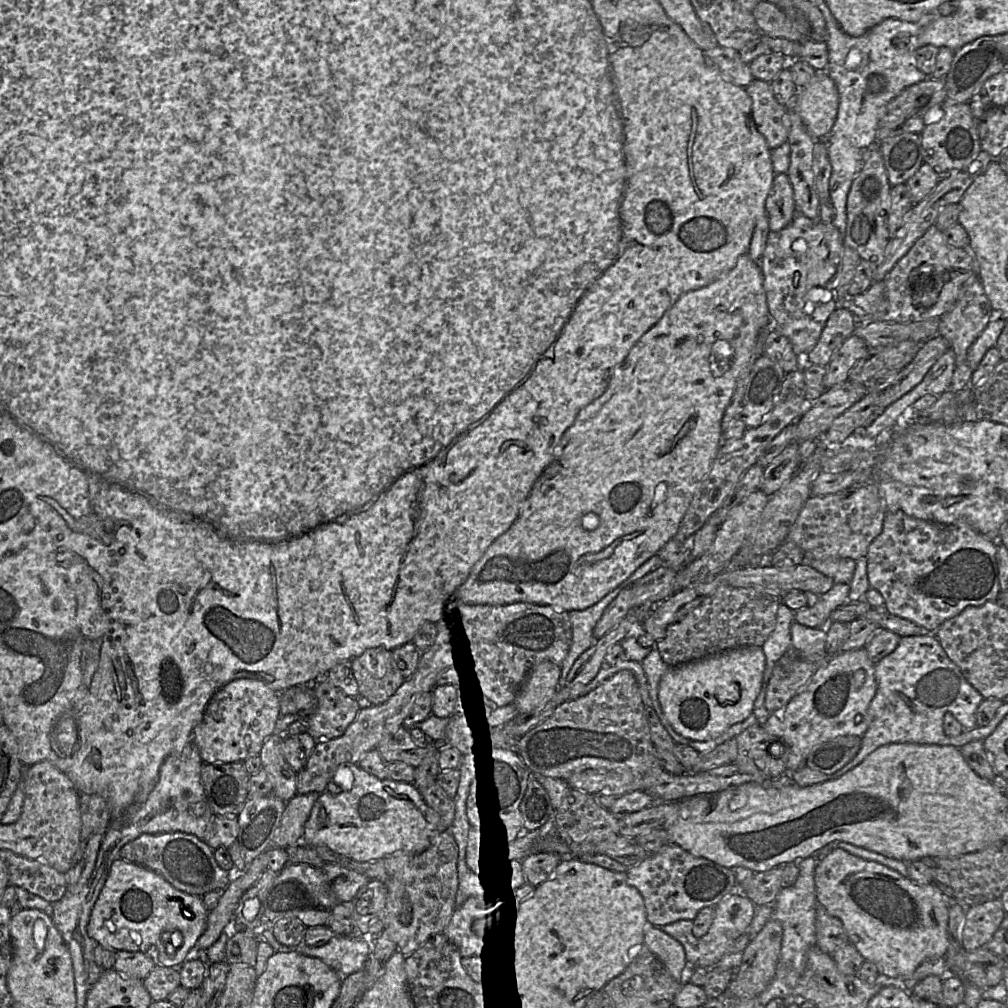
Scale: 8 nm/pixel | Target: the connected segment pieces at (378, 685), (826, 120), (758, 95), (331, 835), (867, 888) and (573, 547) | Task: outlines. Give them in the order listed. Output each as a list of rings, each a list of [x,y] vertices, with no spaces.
[[[384,647],[367,649],[351,660],[351,669],[358,685],[359,699],[373,705],[386,702],[403,684],[392,652]]]
[[[817,72],[806,86],[799,88],[794,99],[794,110],[815,142],[828,139],[838,107],[837,86],[826,72]]]
[[[754,79],[746,88],[752,99],[752,117],[770,150],[788,141],[789,114],[773,93],[771,83]]]
[[[347,764],[345,766],[340,766],[335,775],[333,776],[332,781],[338,786],[338,791],[336,793],[331,793],[327,789],[324,790],[313,805],[309,818],[305,823],[303,843],[307,846],[327,847],[331,851],[352,860],[358,862],[371,862],[379,860],[381,858],[392,857],[394,855],[420,854],[430,846],[432,842],[432,837],[436,833],[439,833],[439,831],[436,831],[436,827],[439,827],[440,824],[440,817],[438,813],[426,805],[419,790],[414,786],[413,783],[395,782],[388,779],[380,780],[362,770],[358,766],[358,764]]]
[[[837,848],[821,859],[815,867],[816,899],[833,917],[838,918],[852,944],[866,961],[874,963],[880,974],[893,982],[909,978],[917,967],[927,961],[944,958],[949,945],[949,902],[934,884],[917,884],[899,872],[874,861],[864,860]]]
[[[749,254],[741,255],[733,269],[711,284],[683,294],[636,342],[627,357],[614,370],[605,391],[581,409],[574,423],[562,436],[554,459],[535,482],[516,520],[505,533],[496,538],[482,558],[473,566],[455,598],[473,605],[527,602],[550,605],[558,611],[584,610],[618,587],[649,558],[658,555],[659,550],[678,532],[693,495],[710,472],[723,443],[721,422],[737,380],[753,356],[760,331],[770,325],[771,315],[763,287],[760,263],[754,262]]]

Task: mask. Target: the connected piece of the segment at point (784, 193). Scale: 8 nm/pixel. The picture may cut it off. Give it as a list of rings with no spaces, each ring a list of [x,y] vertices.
[[[788,174],[775,175],[765,207],[770,231],[778,232],[792,222],[796,209],[794,191]]]

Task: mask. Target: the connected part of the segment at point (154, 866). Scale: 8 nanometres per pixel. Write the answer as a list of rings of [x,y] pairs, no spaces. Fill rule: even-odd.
[[[142,834],[120,849],[119,858],[160,874],[179,891],[203,897],[211,891],[223,891],[235,876],[234,872],[227,872],[219,867],[213,852],[205,841],[192,834]]]

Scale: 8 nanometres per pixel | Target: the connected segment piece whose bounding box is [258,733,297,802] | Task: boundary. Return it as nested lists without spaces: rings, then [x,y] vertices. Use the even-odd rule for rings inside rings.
[[[272,734],[259,753],[262,769],[272,784],[272,794],[288,802],[296,794],[297,773],[282,754],[283,735]]]

